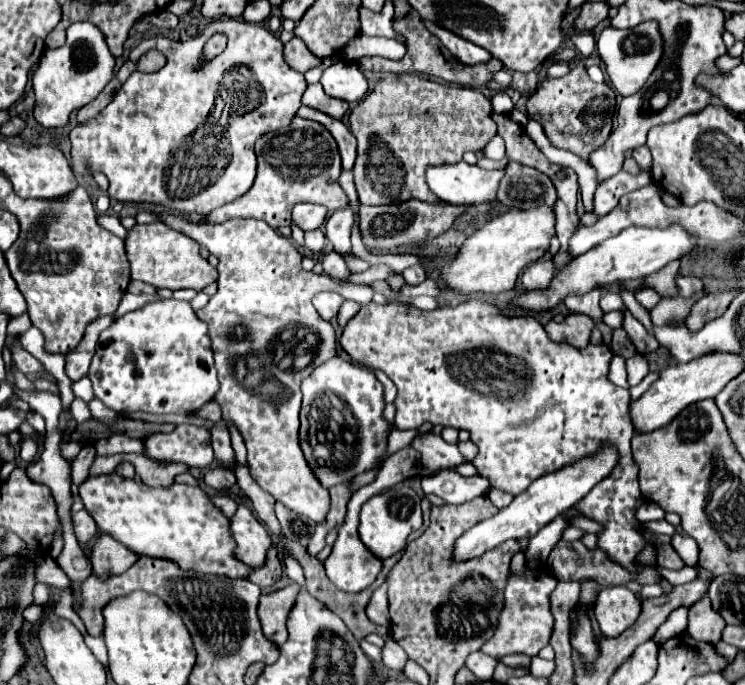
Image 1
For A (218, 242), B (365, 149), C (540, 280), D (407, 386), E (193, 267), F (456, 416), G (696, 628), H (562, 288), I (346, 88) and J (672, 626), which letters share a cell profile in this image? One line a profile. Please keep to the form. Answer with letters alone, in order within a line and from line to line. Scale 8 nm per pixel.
A
B
C
D F
E
G
H
I
J

